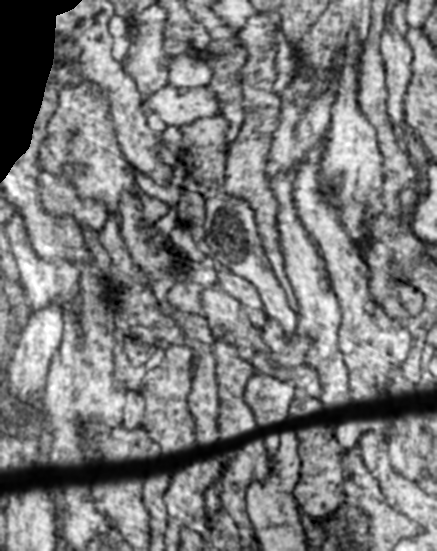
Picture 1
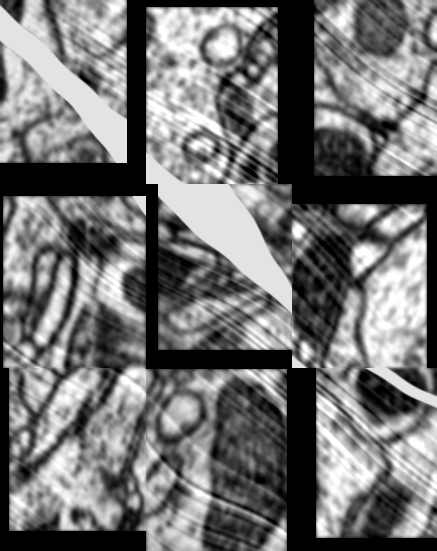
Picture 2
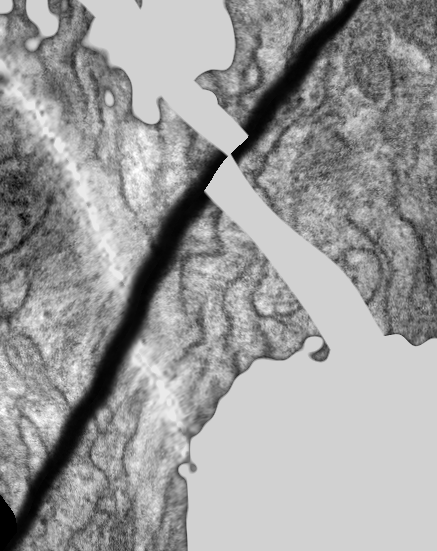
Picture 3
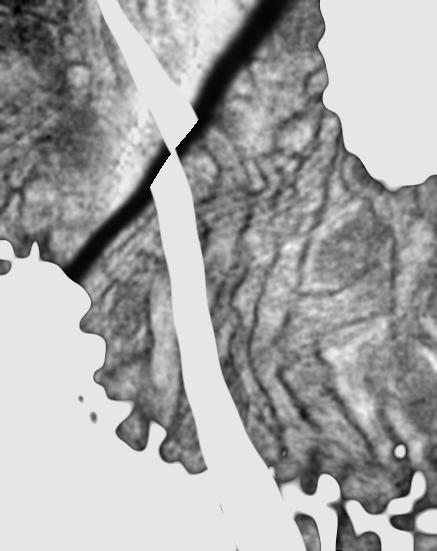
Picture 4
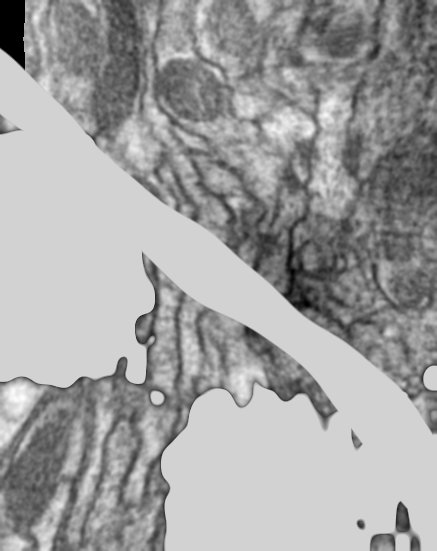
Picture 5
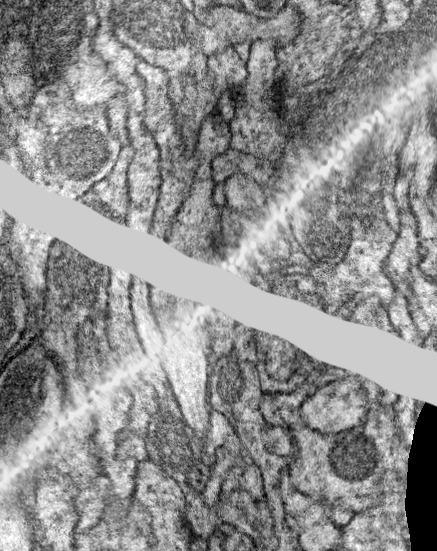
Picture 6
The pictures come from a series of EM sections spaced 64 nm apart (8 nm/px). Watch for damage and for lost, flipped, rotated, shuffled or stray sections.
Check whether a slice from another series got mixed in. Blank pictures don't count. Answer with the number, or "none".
2

